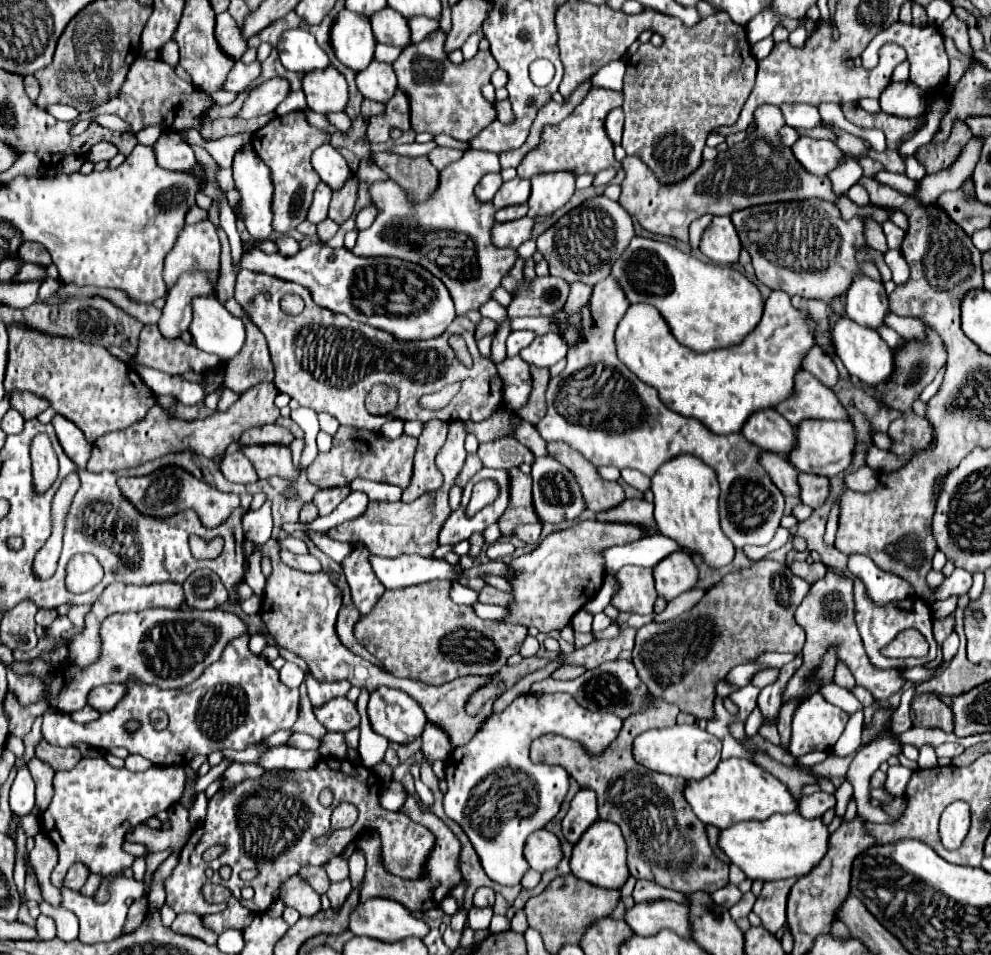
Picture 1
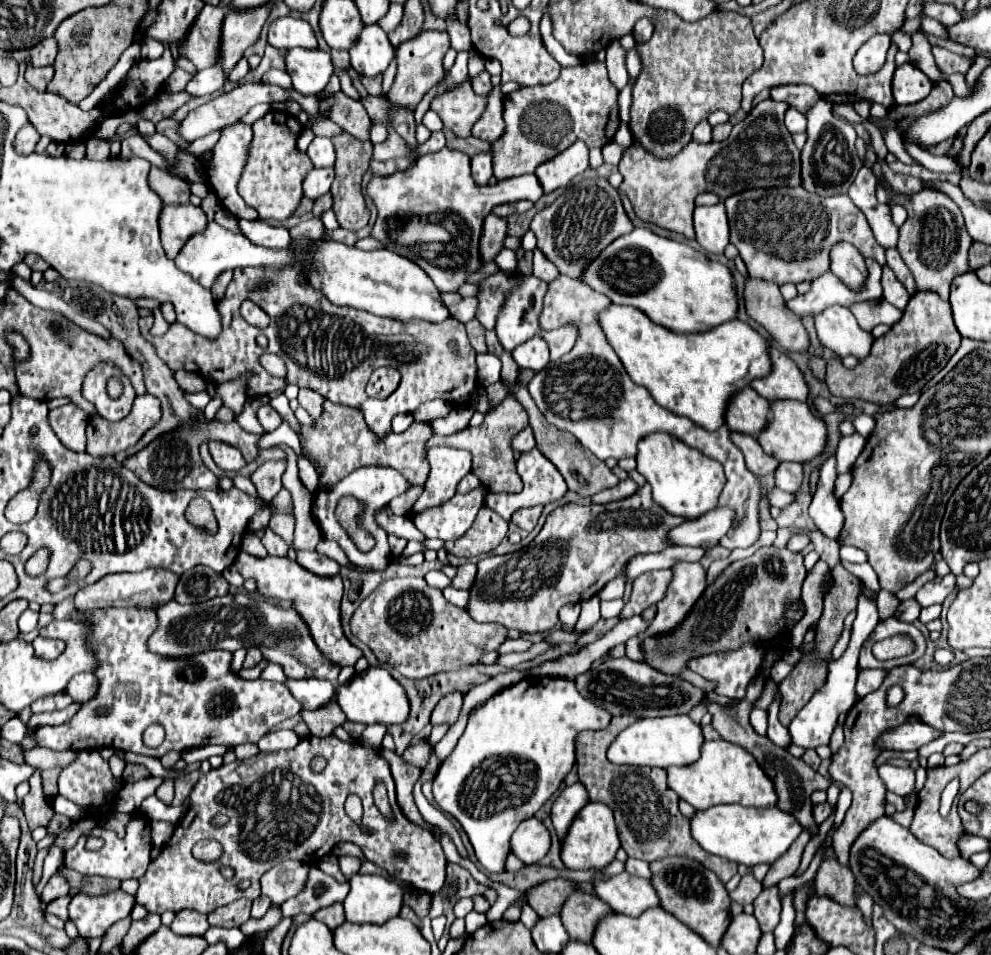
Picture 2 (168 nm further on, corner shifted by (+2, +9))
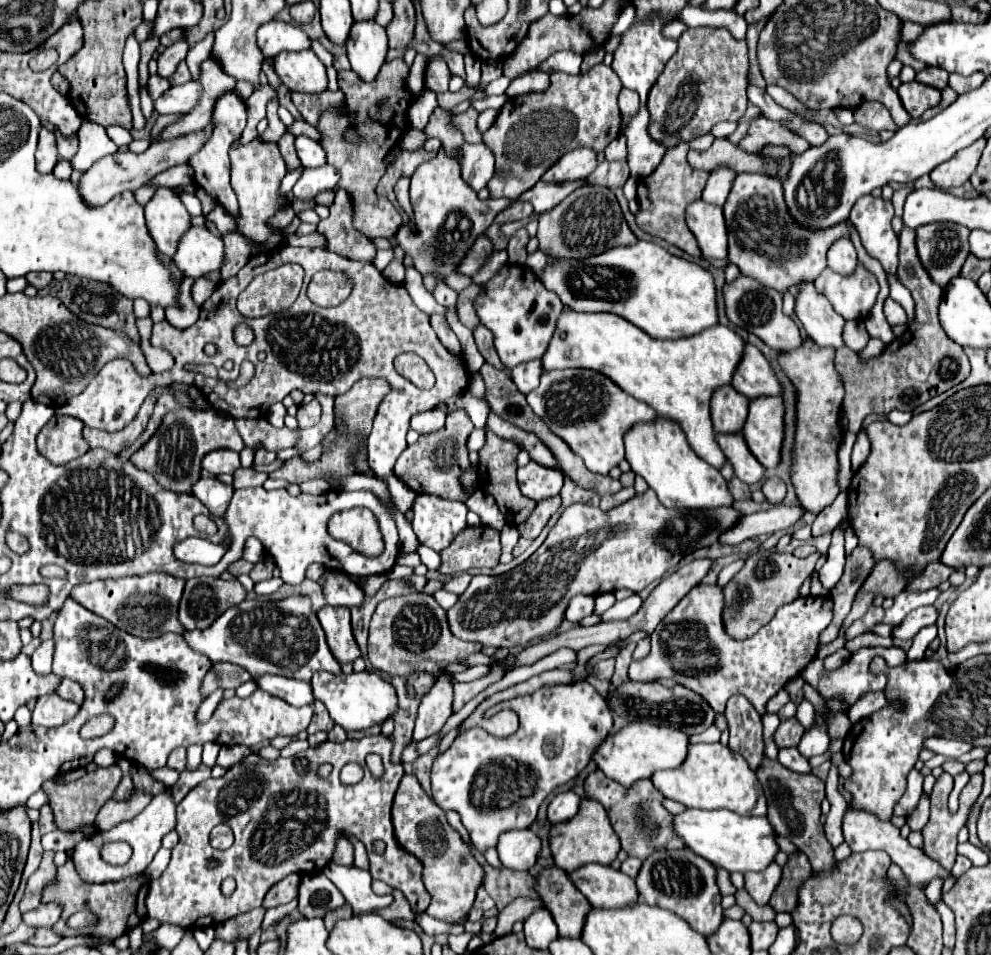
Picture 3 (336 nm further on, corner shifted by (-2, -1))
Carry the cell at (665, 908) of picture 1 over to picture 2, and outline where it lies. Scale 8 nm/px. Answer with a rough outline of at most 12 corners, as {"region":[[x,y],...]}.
{"region":[[626,872],[594,878],[614,912],[638,916],[658,906],[648,880]]}

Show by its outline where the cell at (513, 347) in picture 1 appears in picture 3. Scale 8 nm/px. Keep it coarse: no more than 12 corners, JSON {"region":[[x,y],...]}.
{"region":[[528,266],[476,298],[510,370],[542,358],[562,312]]}

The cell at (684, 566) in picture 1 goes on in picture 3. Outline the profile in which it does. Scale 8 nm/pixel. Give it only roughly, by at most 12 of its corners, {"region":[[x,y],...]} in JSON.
{"region":[[694,586],[628,678],[672,678],[716,714],[760,714],[816,658],[830,598],[796,598],[752,638],[722,630],[722,590]]}

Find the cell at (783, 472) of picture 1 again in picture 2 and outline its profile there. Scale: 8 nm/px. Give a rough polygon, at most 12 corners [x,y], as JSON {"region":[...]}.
{"region":[[730,432],[746,468],[756,476],[772,474],[780,464],[760,448],[754,436]]}

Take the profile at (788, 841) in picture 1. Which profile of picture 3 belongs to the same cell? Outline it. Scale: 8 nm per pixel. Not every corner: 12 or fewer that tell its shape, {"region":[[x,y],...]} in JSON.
{"region":[[686,810],[674,830],[728,872],[762,872],[780,846],[768,818]]}

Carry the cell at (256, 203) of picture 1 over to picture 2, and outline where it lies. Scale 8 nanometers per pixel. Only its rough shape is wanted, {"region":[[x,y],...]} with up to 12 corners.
{"region":[[226,126],[212,148],[206,184],[236,218],[258,212],[238,194],[252,128]]}

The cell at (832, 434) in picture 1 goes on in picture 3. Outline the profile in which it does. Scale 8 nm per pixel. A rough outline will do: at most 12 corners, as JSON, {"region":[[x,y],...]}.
{"region":[[782,398],[750,400],[744,438],[758,462],[782,460]]}

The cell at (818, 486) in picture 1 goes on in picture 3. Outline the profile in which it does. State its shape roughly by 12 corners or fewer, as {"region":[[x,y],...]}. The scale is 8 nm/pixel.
{"region":[[772,476],[762,484],[766,500],[776,506],[786,498],[786,484]]}

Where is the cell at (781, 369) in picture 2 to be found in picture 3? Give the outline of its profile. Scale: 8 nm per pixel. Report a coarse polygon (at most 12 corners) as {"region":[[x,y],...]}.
{"region":[[746,344],[732,386],[750,400],[782,396],[764,354]]}

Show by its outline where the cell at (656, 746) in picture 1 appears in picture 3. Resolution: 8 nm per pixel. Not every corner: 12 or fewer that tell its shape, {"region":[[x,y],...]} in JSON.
{"region":[[626,724],[592,758],[622,786],[678,768],[682,730]]}

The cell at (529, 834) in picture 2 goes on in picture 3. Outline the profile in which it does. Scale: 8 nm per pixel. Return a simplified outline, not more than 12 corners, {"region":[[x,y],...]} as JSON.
{"region":[[530,828],[502,834],[506,868],[530,870],[542,842]]}

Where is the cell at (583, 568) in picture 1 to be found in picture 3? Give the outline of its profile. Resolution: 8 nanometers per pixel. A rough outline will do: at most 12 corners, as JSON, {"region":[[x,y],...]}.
{"region":[[654,490],[572,504],[526,562],[478,574],[450,630],[488,648],[552,634],[576,594],[640,592],[736,512]]}

